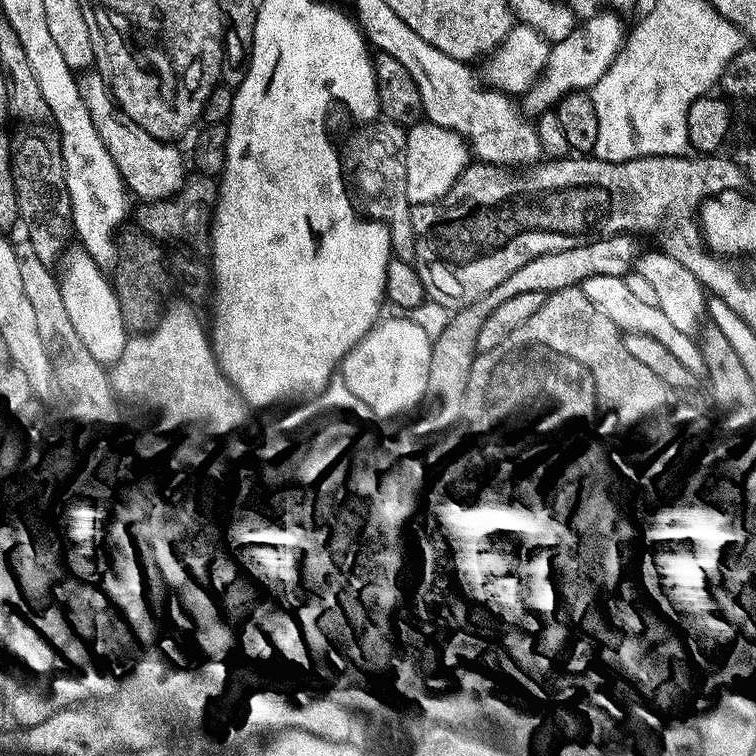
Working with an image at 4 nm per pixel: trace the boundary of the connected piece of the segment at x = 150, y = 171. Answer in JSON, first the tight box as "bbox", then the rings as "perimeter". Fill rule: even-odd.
{"bbox":[79,70,186,205],"perimeter":[[[92,70],[87,73],[79,81],[80,93],[86,102],[86,110],[90,110],[90,118],[94,122],[94,130],[98,130],[98,138],[102,140],[106,146],[106,150],[110,152],[110,158],[114,160],[118,166],[118,170],[122,174],[125,184],[128,186],[128,191],[137,201],[142,201],[145,205],[156,205],[160,201],[171,200],[172,197],[177,197],[183,190],[184,179],[186,177],[186,169],[184,170],[184,160],[186,164],[186,156],[176,149],[171,143],[156,140],[150,134],[146,134],[146,130],[142,130],[142,126],[135,124],[132,119],[122,111],[119,104],[116,103],[111,91],[110,84],[107,79],[104,80]]]}

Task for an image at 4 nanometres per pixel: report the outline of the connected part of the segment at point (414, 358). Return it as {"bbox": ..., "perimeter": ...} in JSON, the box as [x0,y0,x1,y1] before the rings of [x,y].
{"bbox":[342,318,433,422],"perimeter":[[[403,318],[403,320],[381,319],[372,329],[371,334],[361,344],[357,344],[356,349],[343,362],[342,375],[350,394],[354,394],[354,398],[364,402],[372,411],[375,419],[380,422],[396,420],[399,416],[406,415],[407,412],[414,411],[413,413],[415,413],[423,405],[428,393],[433,343],[426,331],[409,318]]]}

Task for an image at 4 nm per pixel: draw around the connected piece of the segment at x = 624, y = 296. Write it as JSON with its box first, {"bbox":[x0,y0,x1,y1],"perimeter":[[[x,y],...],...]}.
{"bbox":[582,276,703,372],"perimeter":[[[595,276],[592,279],[584,281],[582,291],[590,299],[590,302],[593,302],[594,306],[606,318],[610,319],[610,322],[614,322],[623,333],[655,338],[657,342],[660,342],[662,346],[666,347],[666,350],[674,358],[677,358],[678,362],[682,363],[682,366],[686,366],[687,369],[693,372],[698,372],[703,369],[702,351],[697,346],[697,343],[691,337],[679,332],[658,307],[650,307],[642,303],[642,301],[639,301],[629,291],[623,277]]]}

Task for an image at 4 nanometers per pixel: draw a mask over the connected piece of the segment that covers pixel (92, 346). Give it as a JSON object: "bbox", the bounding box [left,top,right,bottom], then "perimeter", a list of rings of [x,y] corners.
{"bbox":[60,250,130,367],"perimeter":[[[83,250],[69,251],[62,262],[64,274],[60,276],[60,293],[69,312],[70,322],[90,356],[103,367],[117,364],[125,353],[130,337],[125,330],[117,294],[111,281],[102,274],[103,269]]]}

